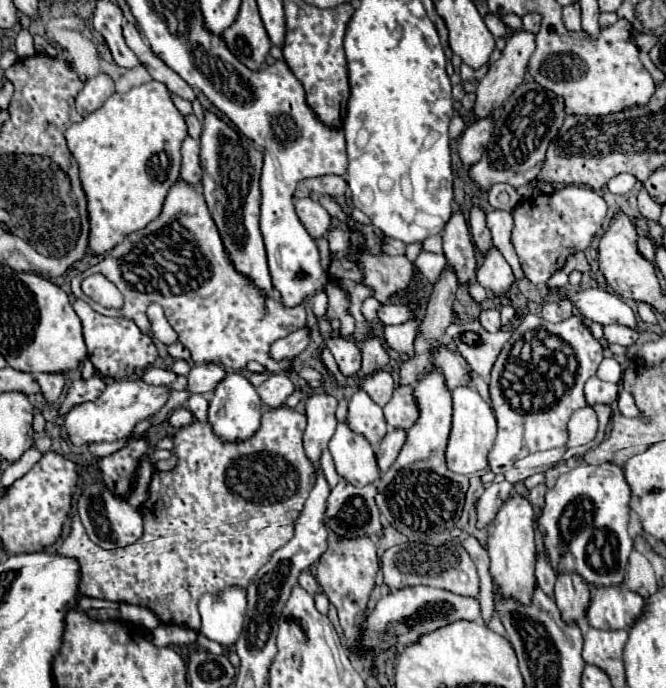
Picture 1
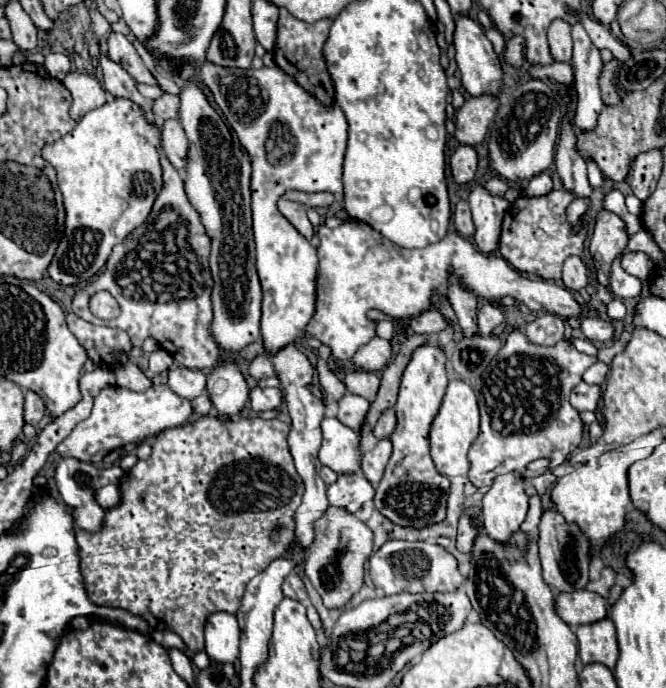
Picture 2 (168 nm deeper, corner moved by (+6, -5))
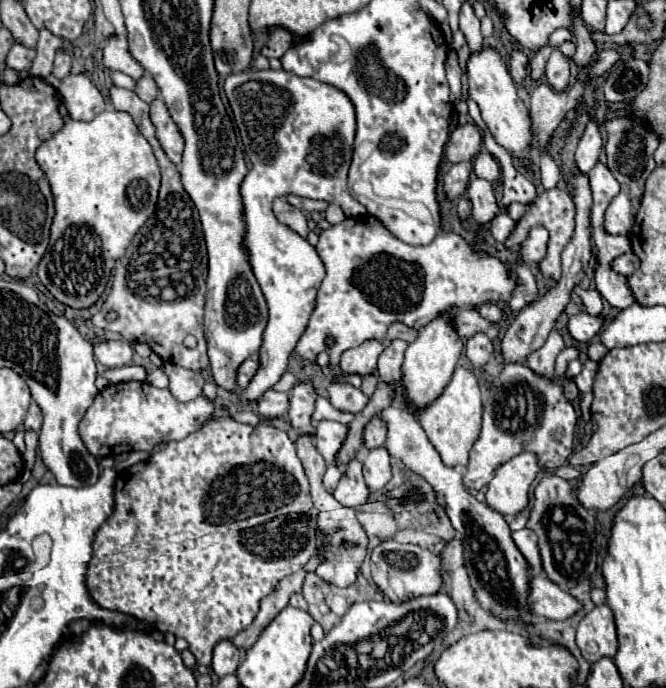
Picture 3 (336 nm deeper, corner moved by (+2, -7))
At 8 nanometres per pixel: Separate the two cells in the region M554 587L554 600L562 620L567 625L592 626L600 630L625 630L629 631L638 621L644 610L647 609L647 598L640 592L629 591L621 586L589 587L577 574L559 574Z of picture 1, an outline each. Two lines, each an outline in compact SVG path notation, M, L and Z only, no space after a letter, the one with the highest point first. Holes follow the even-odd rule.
M559 574L556 579L556 585L554 587L554 600L562 620L565 621L567 625L578 625L584 627L586 624L586 610L587 606L590 606L591 594L589 586L582 580L577 574Z
M621 586L590 587L591 602L586 625L600 630L629 631L647 609L647 598Z

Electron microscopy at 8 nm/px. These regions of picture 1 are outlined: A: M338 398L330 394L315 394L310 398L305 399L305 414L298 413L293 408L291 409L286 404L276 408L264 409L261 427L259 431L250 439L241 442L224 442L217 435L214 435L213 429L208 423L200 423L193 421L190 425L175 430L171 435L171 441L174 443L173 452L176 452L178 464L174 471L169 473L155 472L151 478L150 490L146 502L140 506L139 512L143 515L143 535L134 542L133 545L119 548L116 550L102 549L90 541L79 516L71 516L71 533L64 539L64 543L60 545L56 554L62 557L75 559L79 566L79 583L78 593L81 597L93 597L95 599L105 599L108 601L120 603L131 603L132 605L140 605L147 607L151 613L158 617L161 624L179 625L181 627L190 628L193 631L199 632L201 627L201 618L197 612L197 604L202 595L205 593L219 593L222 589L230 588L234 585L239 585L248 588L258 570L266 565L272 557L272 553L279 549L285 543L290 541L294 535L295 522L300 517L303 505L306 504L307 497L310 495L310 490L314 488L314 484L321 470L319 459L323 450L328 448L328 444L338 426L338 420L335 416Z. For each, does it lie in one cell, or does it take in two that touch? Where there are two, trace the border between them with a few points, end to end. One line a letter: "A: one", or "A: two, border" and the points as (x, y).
A: two, border (305, 413), (306, 425), (302, 434), (303, 451), (313, 466), (319, 471)

